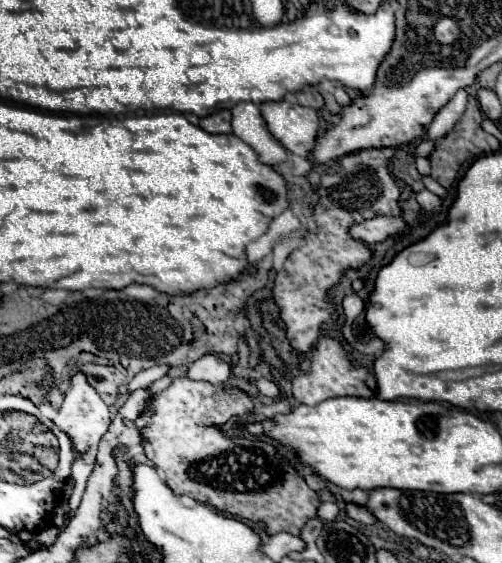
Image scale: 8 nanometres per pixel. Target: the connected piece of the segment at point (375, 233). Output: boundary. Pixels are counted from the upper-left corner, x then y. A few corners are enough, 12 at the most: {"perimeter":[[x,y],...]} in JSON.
{"perimeter":[[373,217],[349,227],[363,243],[385,241],[405,227],[403,219]]}

